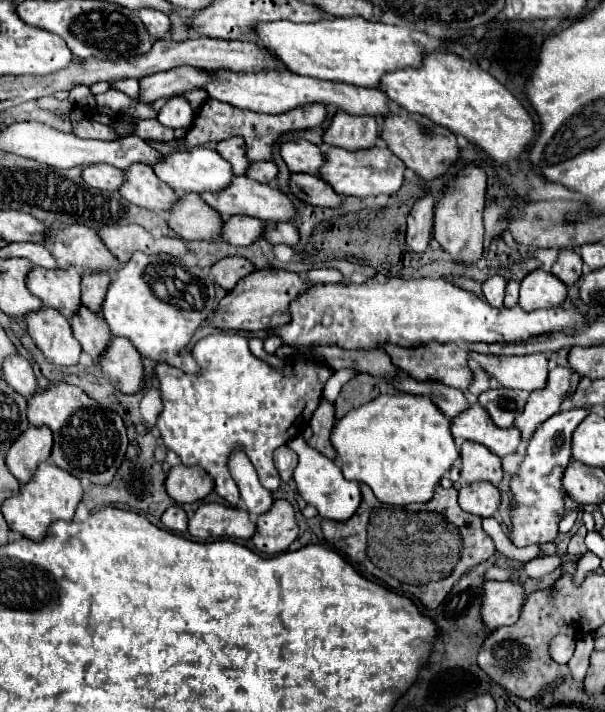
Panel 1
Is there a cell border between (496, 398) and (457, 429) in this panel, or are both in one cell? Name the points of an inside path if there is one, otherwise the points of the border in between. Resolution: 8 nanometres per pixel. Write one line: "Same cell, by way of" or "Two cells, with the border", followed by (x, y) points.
Two cells, with the border (478, 403), (488, 411), (488, 415), (490, 415), (492, 421), (498, 427), (509, 429), (514, 426)

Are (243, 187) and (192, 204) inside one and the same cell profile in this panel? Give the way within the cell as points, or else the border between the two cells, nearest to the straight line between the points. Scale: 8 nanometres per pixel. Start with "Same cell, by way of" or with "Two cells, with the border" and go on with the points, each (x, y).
Two cells, with the border (201, 194), (201, 198), (226, 219)

